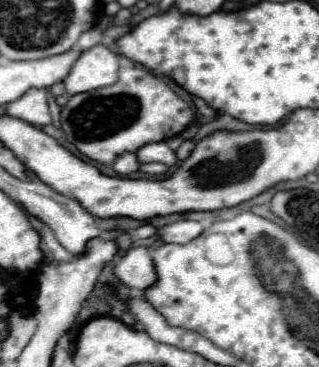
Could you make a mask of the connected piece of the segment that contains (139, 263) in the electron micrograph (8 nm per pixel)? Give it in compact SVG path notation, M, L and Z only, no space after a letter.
M131 247L123 257L119 257L113 273L123 285L135 287L139 291L151 287L157 279L157 273L153 271L151 251L145 247Z

